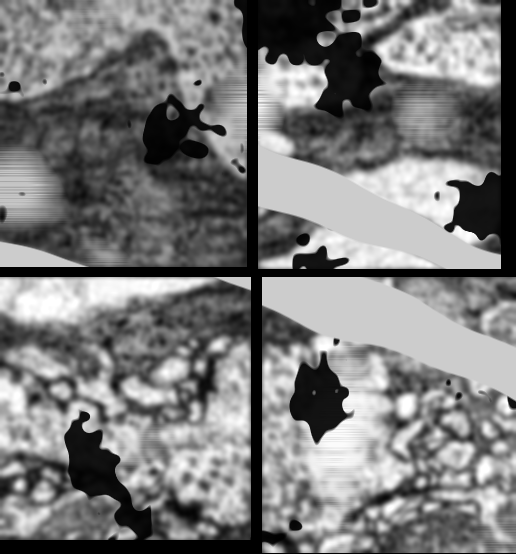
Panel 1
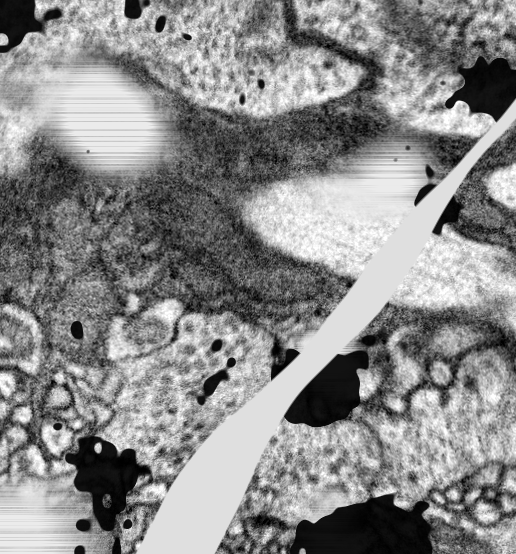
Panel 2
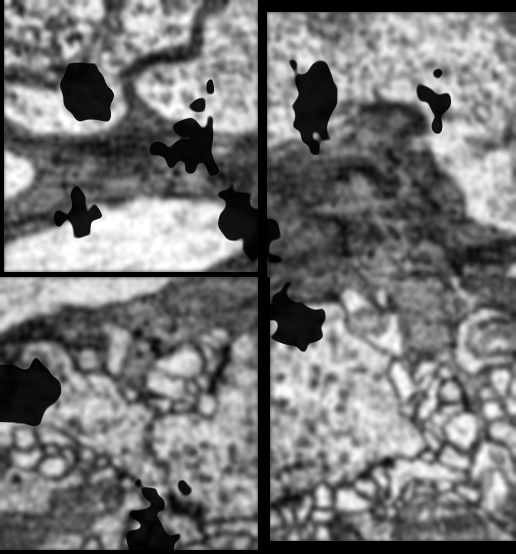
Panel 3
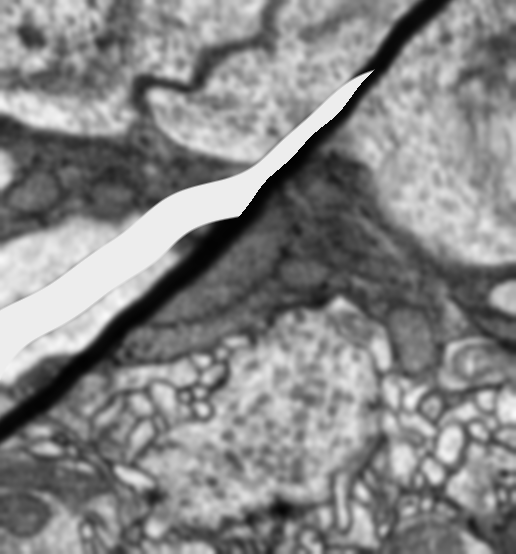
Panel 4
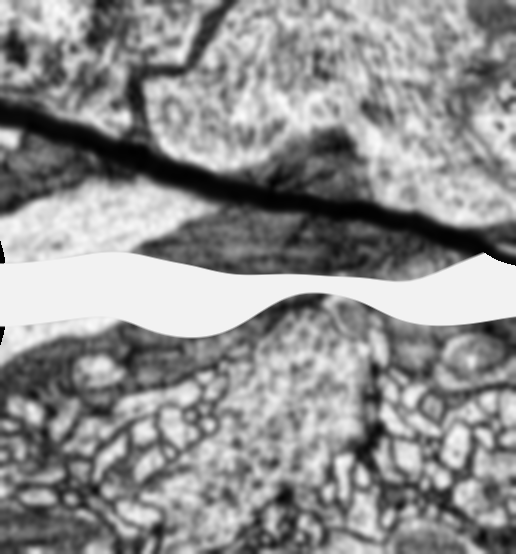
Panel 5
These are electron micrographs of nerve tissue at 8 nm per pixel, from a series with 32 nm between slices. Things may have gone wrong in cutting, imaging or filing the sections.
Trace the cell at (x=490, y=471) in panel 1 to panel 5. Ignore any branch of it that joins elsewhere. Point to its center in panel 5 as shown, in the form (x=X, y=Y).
(x=468, y=497)

